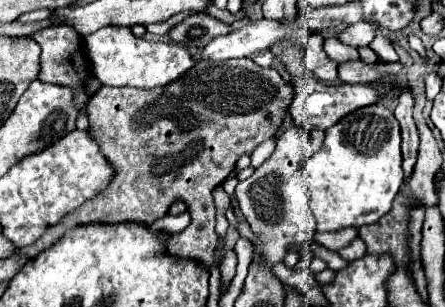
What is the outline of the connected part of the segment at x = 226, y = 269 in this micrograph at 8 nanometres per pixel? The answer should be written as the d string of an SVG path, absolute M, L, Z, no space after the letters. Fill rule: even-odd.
M228 251L220 263L220 287L224 287L228 281L232 281L236 273L236 253Z

